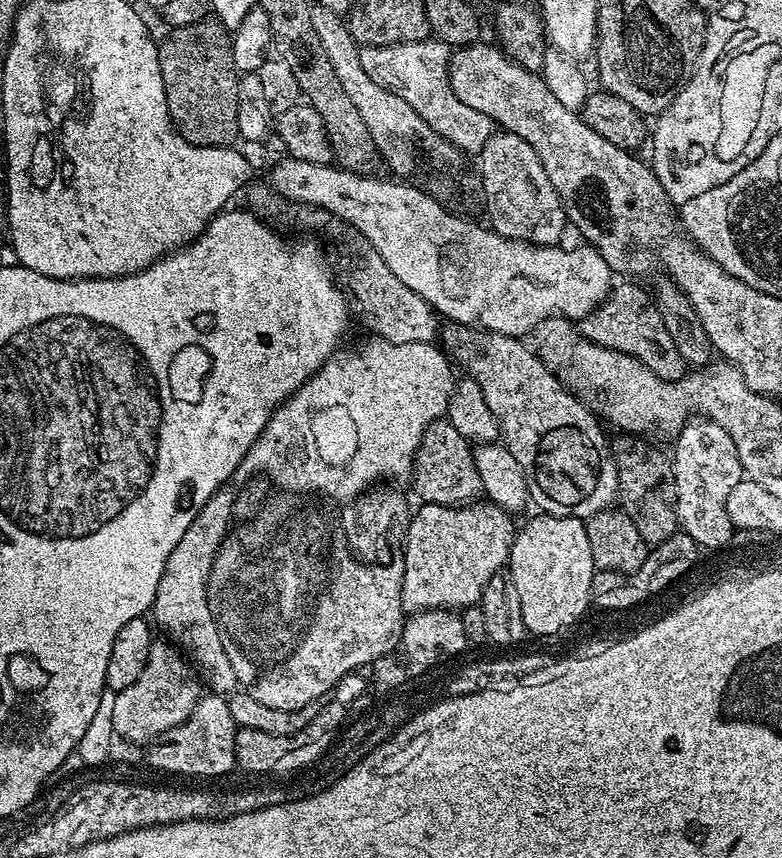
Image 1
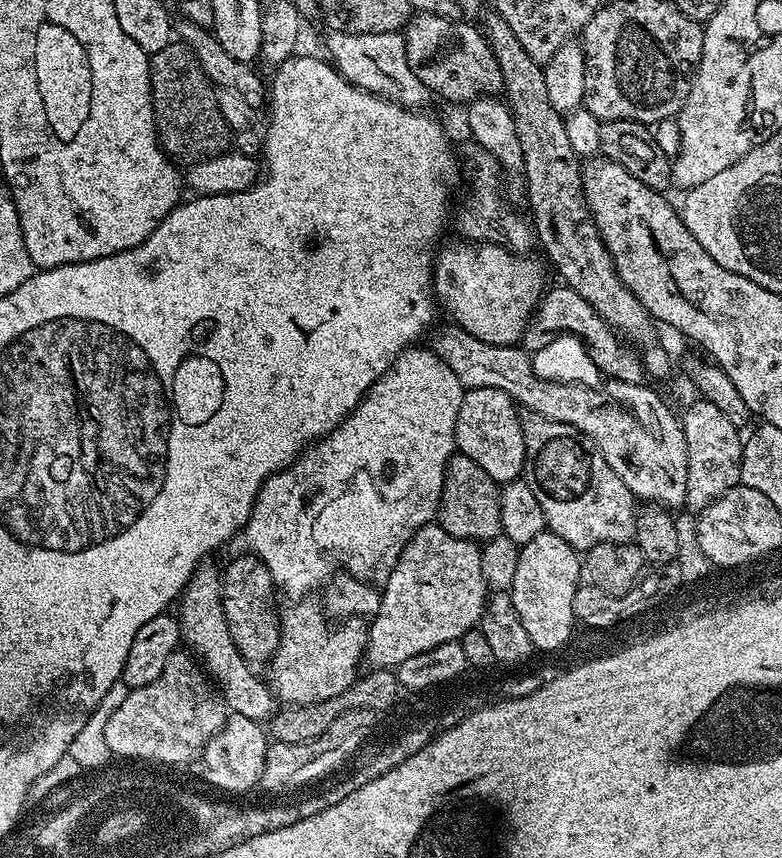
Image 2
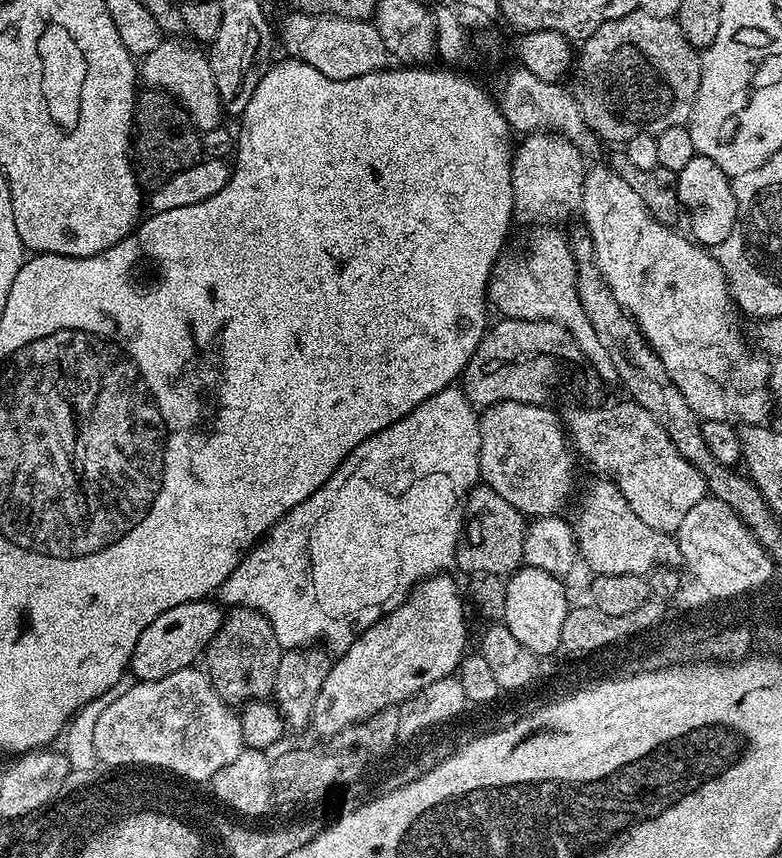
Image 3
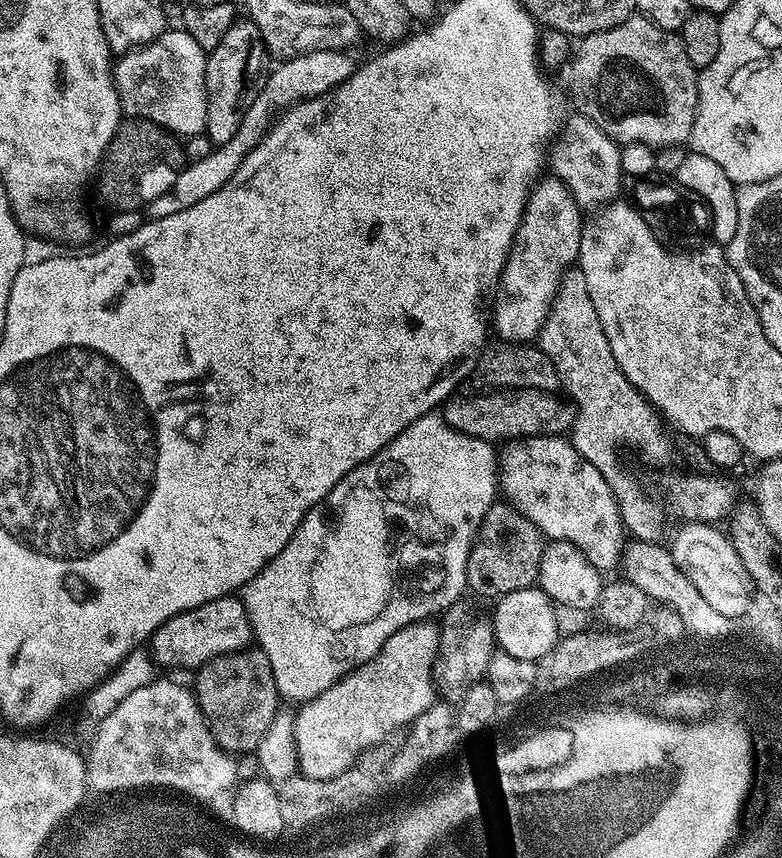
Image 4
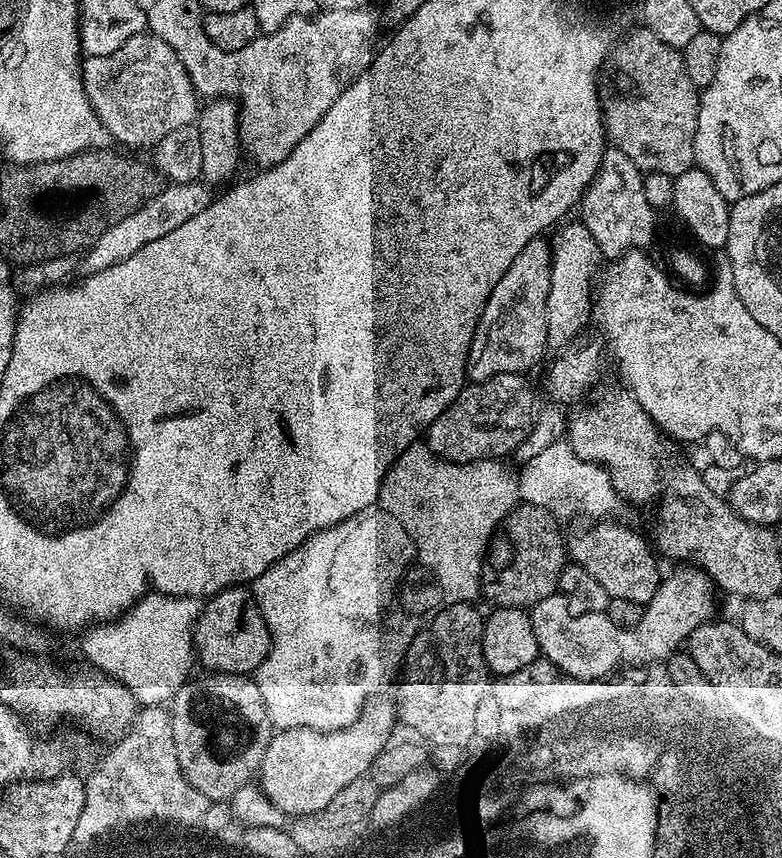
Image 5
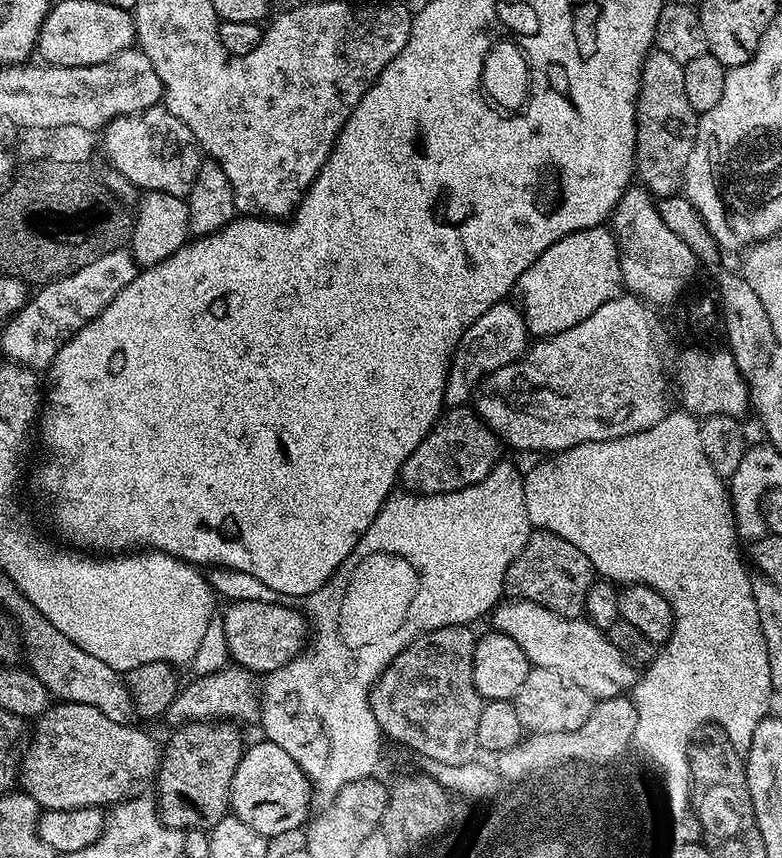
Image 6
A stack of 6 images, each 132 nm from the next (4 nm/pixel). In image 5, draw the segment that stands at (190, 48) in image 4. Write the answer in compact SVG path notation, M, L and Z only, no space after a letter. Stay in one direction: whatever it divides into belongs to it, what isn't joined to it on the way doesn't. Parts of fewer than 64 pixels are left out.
M141 34L130 38L130 42L114 50L114 54L87 57L82 64L82 75L90 106L94 106L105 133L111 139L113 136L120 144L129 144L132 148L144 148L147 144L155 146L162 138L166 138L166 134L197 119L196 87L190 82L178 54L174 54L174 50L170 50L170 46L166 46L166 42L162 42L162 38L157 36Z

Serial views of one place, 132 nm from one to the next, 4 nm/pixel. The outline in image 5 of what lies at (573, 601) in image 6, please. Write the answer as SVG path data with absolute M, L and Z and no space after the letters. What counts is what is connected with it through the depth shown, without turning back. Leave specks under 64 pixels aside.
M521 503L513 508L511 515L502 525L502 531L493 539L487 553L482 577L483 599L492 600L497 608L522 608L531 610L542 598L557 595L560 587L560 575L566 567L566 536L560 533L557 517L544 508Z

